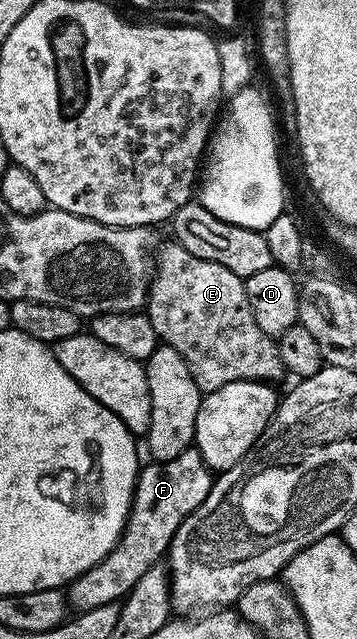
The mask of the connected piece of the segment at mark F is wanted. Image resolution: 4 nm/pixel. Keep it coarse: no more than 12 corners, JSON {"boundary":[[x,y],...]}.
{"boundary":[[196,448],[142,465],[125,531],[67,597],[124,599],[215,481]]}

